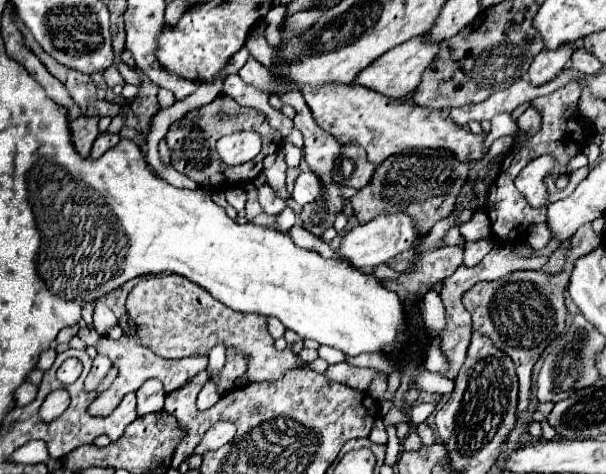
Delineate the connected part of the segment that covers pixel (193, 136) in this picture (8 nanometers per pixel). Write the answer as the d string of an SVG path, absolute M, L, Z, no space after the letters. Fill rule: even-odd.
M221 94L217 96L211 104L195 108L191 112L187 112L183 118L179 118L177 122L171 124L167 136L167 146L171 148L171 166L183 174L187 174L191 180L195 180L199 186L203 182L211 182L211 186L215 186L217 190L225 190L229 186L235 186L243 180L253 180L261 170L263 170L263 158L277 152L281 148L281 136L277 130L273 130L265 118L263 112L255 110L255 108L245 108L239 106L231 96ZM237 130L255 130L263 136L265 144L259 152L259 156L255 156L251 162L245 162L241 166L227 166L217 150L215 150L215 142L223 136L223 134L231 134Z

